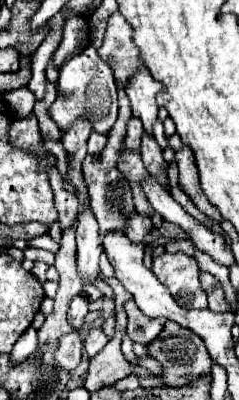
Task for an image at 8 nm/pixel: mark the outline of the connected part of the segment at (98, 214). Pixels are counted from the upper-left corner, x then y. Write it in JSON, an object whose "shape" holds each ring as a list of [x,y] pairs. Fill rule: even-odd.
{"shape":[[[117,84],[118,92],[118,118],[108,133],[108,141],[106,147],[102,149],[100,155],[86,155],[84,163],[82,163],[82,171],[84,171],[84,179],[88,185],[88,193],[90,193],[90,209],[100,225],[100,237],[104,237],[104,233],[108,229],[118,229],[124,231],[124,223],[126,223],[126,213],[134,211],[134,201],[132,201],[132,189],[128,185],[128,181],[124,179],[124,175],[116,169],[116,161],[118,161],[118,149],[122,139],[126,135],[127,123],[132,116],[130,101],[125,93],[125,89]]]}

